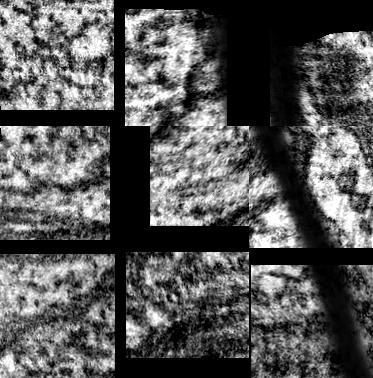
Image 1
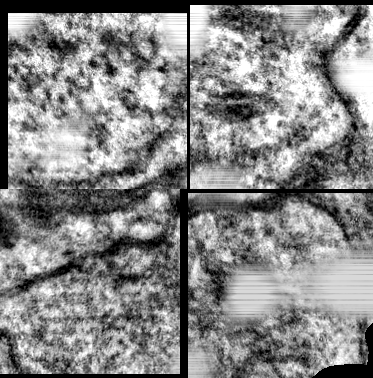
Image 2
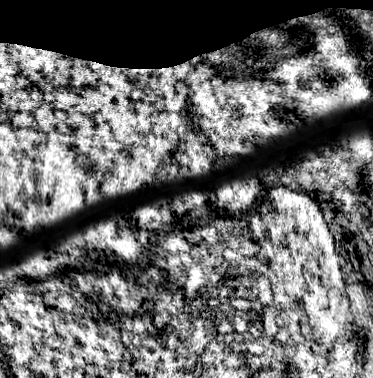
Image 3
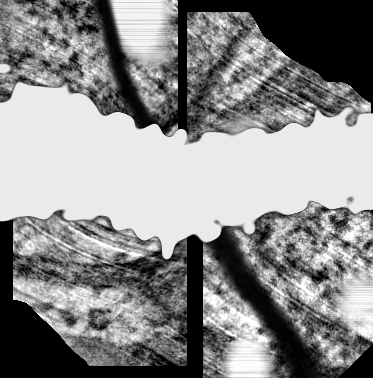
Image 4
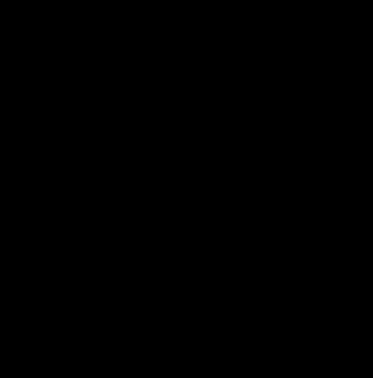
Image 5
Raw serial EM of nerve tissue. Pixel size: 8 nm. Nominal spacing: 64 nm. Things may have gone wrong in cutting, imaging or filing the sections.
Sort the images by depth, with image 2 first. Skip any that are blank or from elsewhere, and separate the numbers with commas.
2, 3, 1, 4

